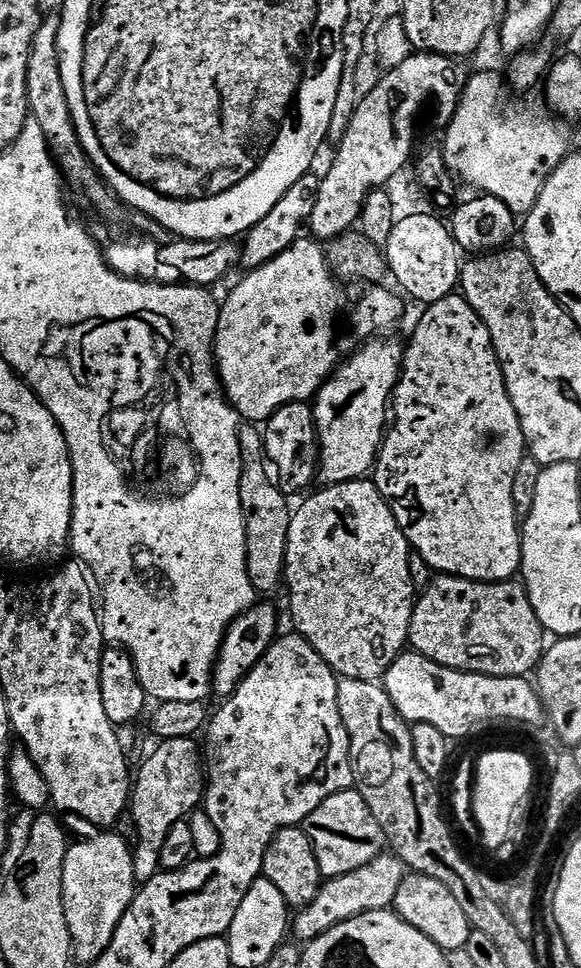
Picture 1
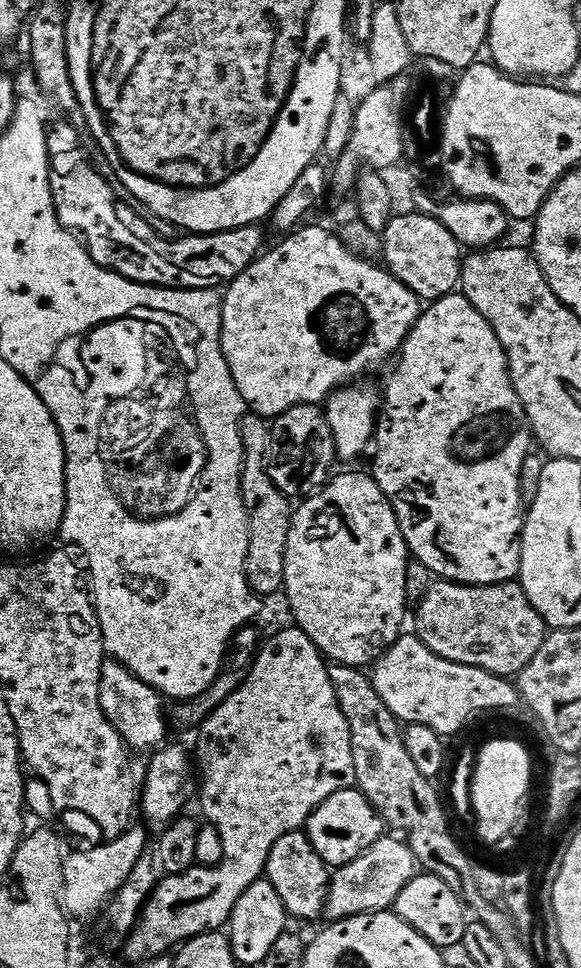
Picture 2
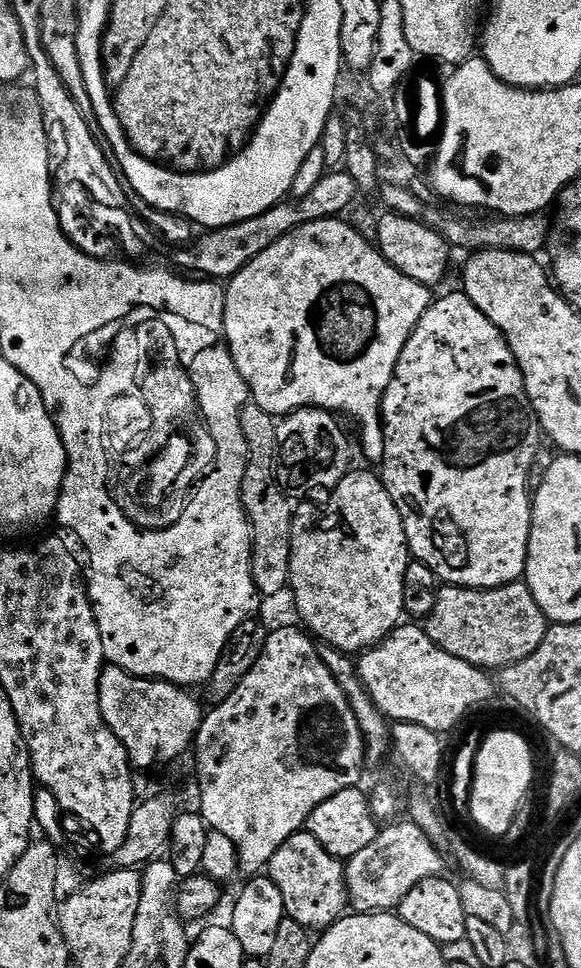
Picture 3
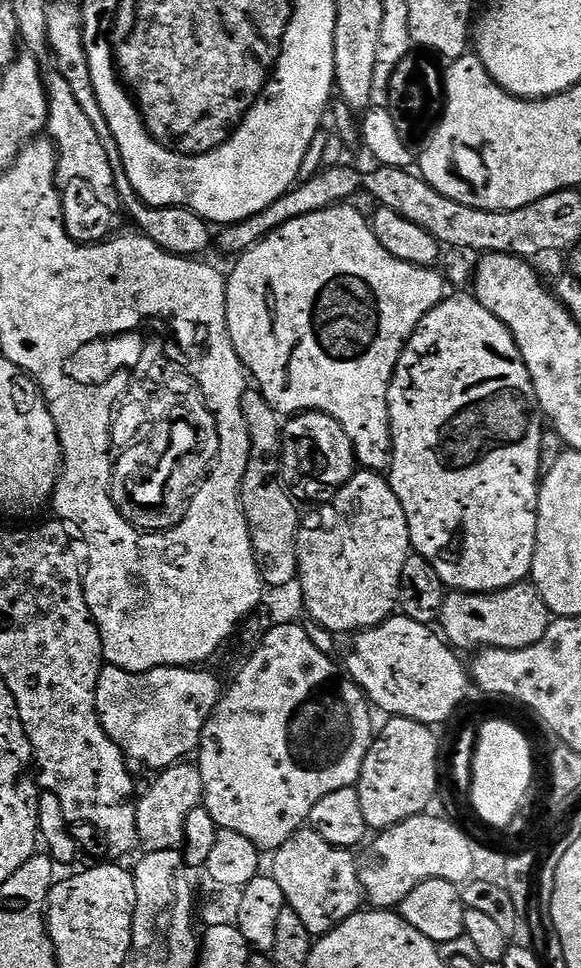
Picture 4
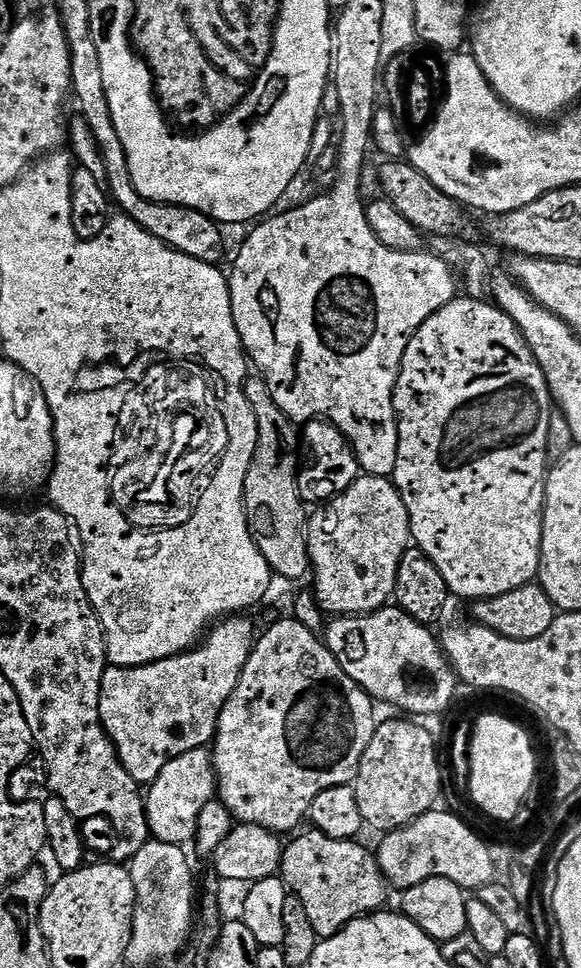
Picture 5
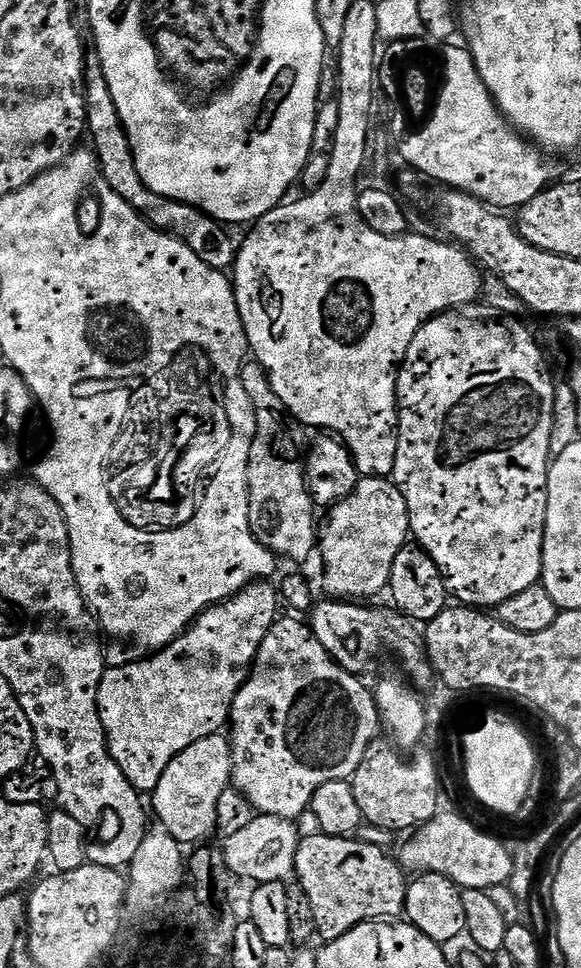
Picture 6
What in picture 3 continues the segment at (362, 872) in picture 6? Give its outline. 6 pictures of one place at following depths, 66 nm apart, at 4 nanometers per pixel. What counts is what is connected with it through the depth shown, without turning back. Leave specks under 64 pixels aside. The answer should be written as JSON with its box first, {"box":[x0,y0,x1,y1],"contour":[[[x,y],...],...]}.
{"box":[266,830,349,930],"contour":[[[301,830],[278,846],[274,858],[270,858],[266,875],[282,893],[288,918],[309,930],[323,930],[336,923],[349,907],[345,865],[345,861],[331,856],[314,834]]]}

